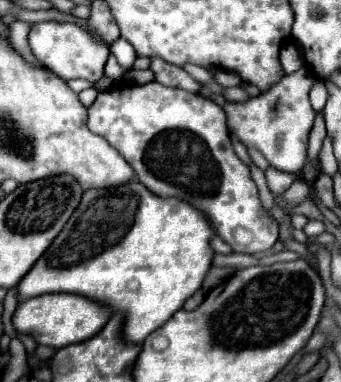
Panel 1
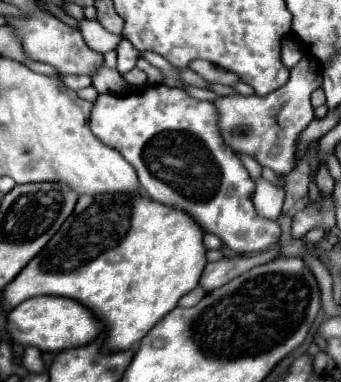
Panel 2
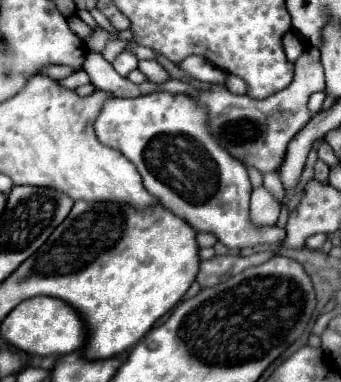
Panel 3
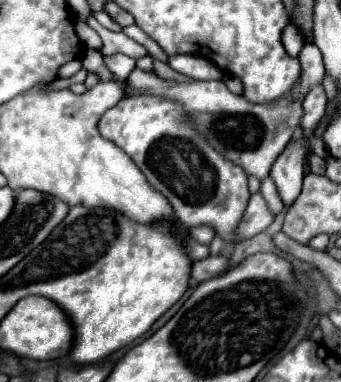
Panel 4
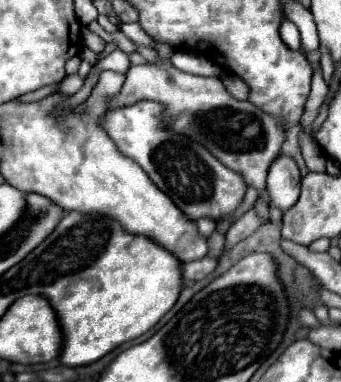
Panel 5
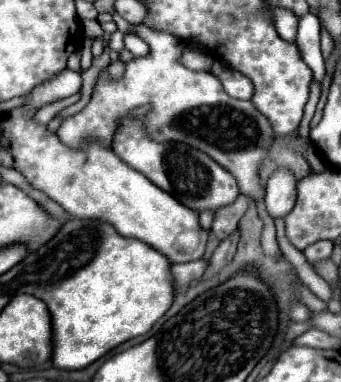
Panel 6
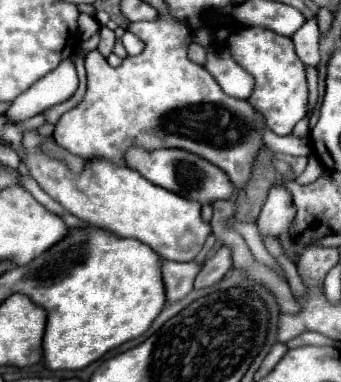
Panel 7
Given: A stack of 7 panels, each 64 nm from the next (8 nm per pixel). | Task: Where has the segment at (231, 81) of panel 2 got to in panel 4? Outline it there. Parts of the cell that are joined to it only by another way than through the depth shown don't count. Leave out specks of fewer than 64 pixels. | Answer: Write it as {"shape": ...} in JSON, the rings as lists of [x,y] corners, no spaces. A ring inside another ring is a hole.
{"shape":[[[184,54],[184,56],[174,56],[170,58],[170,68],[174,68],[180,74],[186,74],[194,80],[222,80],[224,72],[212,64],[204,56],[196,54]]]}

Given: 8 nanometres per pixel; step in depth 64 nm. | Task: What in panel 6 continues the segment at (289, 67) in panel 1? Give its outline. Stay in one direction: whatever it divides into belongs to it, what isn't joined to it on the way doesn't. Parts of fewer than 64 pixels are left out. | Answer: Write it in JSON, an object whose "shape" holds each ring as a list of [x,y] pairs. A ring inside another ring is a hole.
{"shape":[[[272,8],[272,16],[274,16],[274,26],[279,36],[288,42],[295,42],[298,16],[284,8]]]}

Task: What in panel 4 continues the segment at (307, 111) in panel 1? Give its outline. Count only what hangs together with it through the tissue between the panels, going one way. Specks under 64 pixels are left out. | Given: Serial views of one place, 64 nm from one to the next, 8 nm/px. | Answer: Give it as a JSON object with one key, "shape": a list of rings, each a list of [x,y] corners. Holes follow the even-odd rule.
{"shape":[[[310,42],[304,44],[298,60],[302,66],[302,74],[296,88],[270,104],[252,104],[244,96],[232,94],[226,88],[226,84],[220,80],[216,82],[194,80],[188,84],[178,84],[178,82],[162,80],[156,74],[138,70],[138,68],[130,72],[128,84],[142,90],[142,94],[158,94],[170,100],[180,100],[184,104],[184,110],[190,116],[190,122],[206,136],[206,140],[210,140],[210,144],[218,152],[222,152],[228,160],[244,166],[246,174],[252,174],[264,180],[270,174],[274,160],[290,142],[294,130],[300,126],[300,120],[304,116],[304,110],[302,110],[304,96],[312,90],[312,86],[322,84],[322,78],[324,78],[322,54],[314,44]]]}

